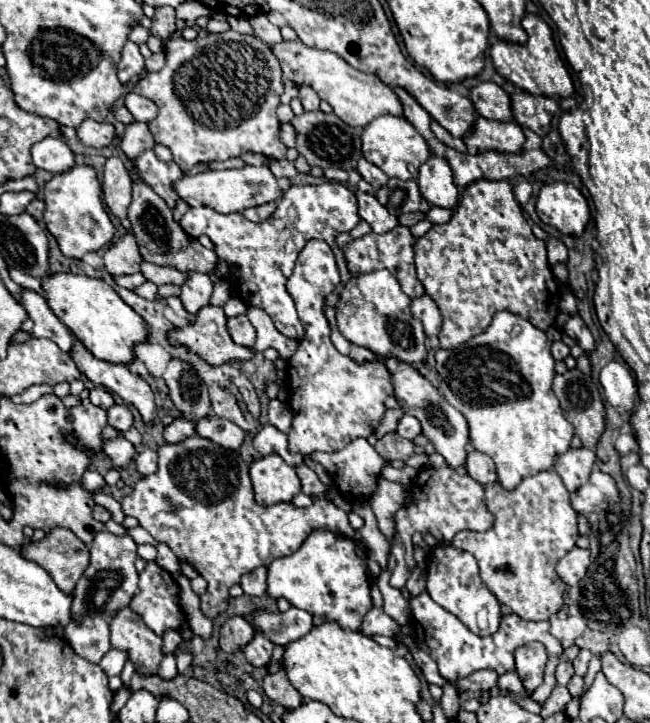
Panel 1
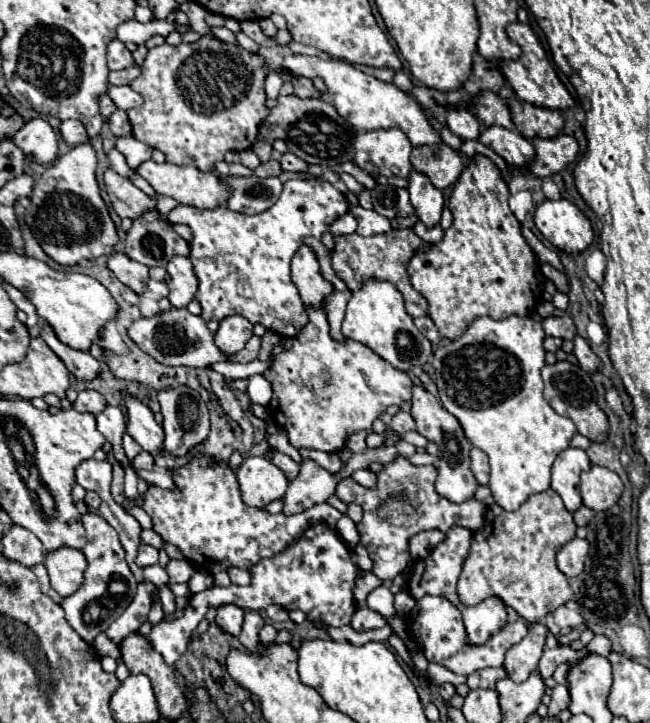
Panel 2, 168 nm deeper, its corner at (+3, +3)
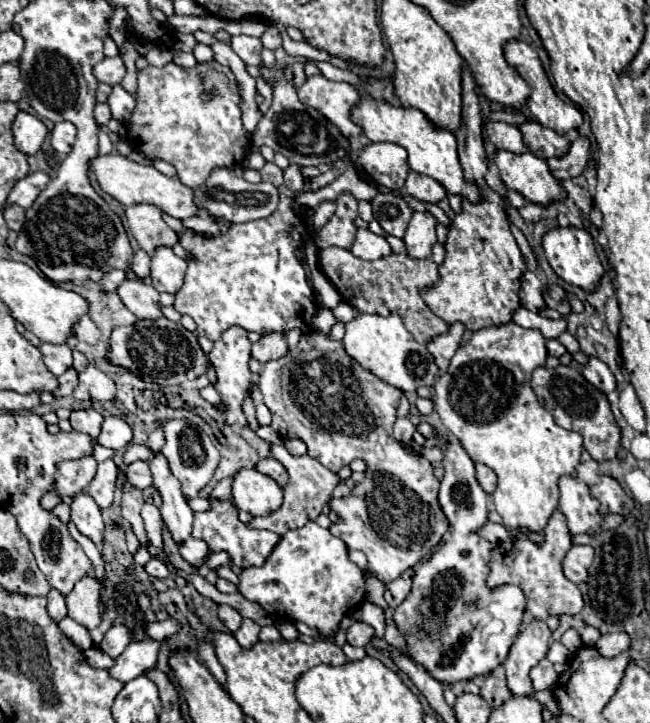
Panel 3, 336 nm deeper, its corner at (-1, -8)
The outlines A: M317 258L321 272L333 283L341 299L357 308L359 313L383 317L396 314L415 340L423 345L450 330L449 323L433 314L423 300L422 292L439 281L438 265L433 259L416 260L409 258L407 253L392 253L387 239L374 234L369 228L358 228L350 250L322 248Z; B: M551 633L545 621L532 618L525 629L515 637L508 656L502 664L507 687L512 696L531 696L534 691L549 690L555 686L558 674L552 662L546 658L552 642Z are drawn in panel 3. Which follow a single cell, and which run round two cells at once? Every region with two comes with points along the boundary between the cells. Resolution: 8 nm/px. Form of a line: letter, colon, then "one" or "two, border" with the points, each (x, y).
A: two, border (350, 250), (356, 257), (369, 260), (391, 253)
B: two, border (545, 658), (543, 657), (528, 673), (534, 690)

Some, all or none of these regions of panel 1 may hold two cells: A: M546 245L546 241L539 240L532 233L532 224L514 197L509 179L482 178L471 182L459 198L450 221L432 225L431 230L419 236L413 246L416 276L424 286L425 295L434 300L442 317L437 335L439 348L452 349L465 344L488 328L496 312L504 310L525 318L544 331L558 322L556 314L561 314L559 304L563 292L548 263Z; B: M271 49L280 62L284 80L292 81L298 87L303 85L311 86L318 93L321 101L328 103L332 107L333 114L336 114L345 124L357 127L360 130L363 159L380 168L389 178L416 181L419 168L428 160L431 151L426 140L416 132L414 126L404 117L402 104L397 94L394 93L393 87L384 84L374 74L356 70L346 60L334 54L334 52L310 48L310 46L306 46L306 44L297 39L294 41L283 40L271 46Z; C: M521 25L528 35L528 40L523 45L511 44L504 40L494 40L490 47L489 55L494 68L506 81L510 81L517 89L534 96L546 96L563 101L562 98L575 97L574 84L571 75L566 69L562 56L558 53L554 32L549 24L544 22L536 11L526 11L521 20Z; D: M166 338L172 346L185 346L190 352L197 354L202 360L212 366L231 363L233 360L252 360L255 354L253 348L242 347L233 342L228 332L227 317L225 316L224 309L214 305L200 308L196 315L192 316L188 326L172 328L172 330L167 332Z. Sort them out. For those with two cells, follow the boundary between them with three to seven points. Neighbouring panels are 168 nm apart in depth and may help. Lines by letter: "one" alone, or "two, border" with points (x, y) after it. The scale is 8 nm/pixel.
A: one
B: two, border (403, 117), (390, 114), (379, 115), (360, 130)
C: one
D: one

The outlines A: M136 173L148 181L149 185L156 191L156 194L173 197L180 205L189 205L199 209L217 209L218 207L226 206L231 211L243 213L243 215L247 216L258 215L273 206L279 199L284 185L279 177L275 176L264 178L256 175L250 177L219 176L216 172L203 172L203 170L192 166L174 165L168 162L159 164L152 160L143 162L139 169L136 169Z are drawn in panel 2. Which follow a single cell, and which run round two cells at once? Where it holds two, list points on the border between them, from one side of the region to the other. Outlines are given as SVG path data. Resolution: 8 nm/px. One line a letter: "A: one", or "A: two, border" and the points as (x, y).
A: two, border (224, 176), (223, 179), (233, 188), (233, 194), (226, 202), (226, 205)

